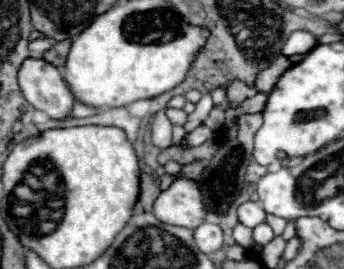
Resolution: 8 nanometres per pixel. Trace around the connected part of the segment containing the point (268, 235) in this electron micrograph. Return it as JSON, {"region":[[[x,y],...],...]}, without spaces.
{"region":[[[260,224],[260,226],[256,226],[254,228],[254,240],[258,242],[258,244],[268,244],[270,240],[274,238],[274,232],[272,232],[272,228],[268,226],[268,224]]]}

